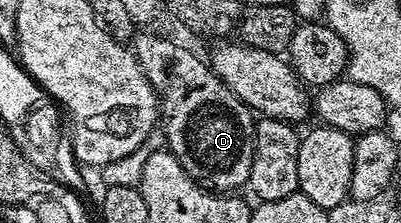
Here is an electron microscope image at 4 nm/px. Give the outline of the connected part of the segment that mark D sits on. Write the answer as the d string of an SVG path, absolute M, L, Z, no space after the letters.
M141 31L134 35L131 48L149 85L159 94L159 124L162 129L165 127L163 140L179 166L210 192L229 194L240 184L248 185L255 127L251 109L191 49L165 36Z

